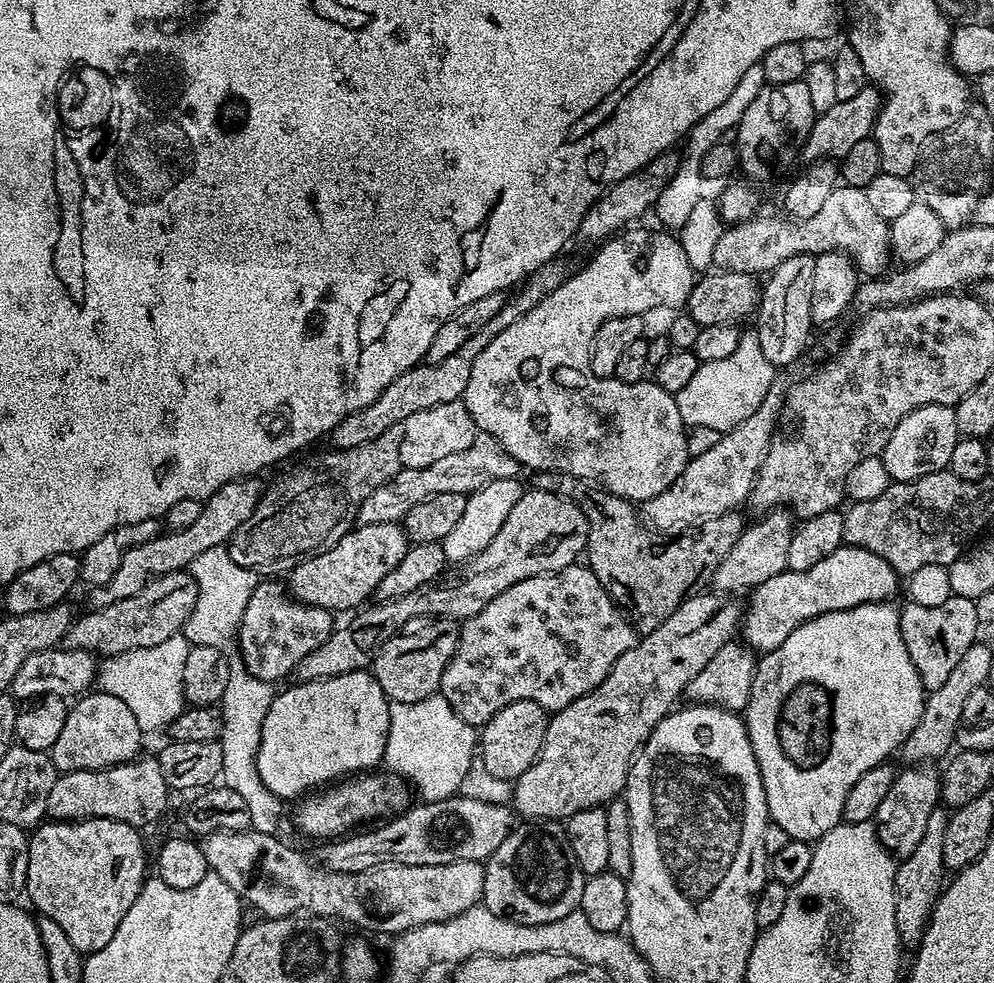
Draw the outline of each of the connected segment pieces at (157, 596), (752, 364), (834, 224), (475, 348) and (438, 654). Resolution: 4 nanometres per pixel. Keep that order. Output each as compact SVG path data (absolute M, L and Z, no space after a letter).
M181 570L155 577L134 598L115 600L110 606L92 608L85 616L79 615L64 635L63 643L104 658L120 656L146 646L158 646L158 642L166 642L166 638L177 635L183 629L198 602L199 594L199 586L191 571Z
M741 335L738 350L734 350L730 358L722 358L719 362L702 362L698 366L698 371L694 373L694 378L690 378L690 383L675 393L678 414L682 414L685 425L692 427L693 424L696 428L709 428L710 431L716 432L712 434L723 434L728 429L738 426L746 418L750 418L750 414L754 414L754 410L762 406L770 386L777 383L776 375L778 375L777 369L770 362L770 358L762 354L762 346L756 335Z
M837 186L830 194L830 198L826 198L822 210L818 210L818 214L814 214L814 218L793 220L785 218L783 215L780 216L768 217L762 214L737 226L725 227L714 249L713 265L726 272L741 272L759 277L760 272L771 274L786 258L794 258L795 256L818 257L824 252L837 251L847 254L865 277L876 278L883 273L880 271L887 266L888 259L890 261L893 259L889 221L878 218L878 214L870 207L870 202L866 202L863 188Z
M474 334L465 344L458 346L458 350L450 354L450 358L442 358L442 362L437 364L421 362L416 367L406 370L406 374L394 378L394 382L390 382L390 386L386 386L386 390L382 390L382 394L378 394L374 402L370 402L370 406L350 414L337 428L332 429L330 440L336 443L333 445L337 449L362 446L378 438L378 434L386 434L390 426L403 424L406 418L410 418L410 414L418 414L418 410L442 406L446 402L461 399L466 390L466 382L470 382L474 358L478 358L478 354L482 354L487 345L484 336Z
M420 616L376 649L370 665L371 674L392 704L422 702L422 698L440 692L444 671L450 658L454 658L459 641L460 624L457 621L449 620L447 616Z

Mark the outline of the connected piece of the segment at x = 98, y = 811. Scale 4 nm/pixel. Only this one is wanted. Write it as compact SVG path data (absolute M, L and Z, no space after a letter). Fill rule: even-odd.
M137 758L130 764L119 764L97 772L65 772L57 775L54 790L50 792L48 816L53 821L110 818L133 824L138 829L143 829L144 824L154 823L168 804L170 789L159 759L144 759Z

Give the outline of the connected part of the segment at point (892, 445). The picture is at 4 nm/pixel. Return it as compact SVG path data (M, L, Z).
M931 404L906 414L906 418L898 422L894 434L890 434L890 442L886 442L882 453L889 477L899 482L917 480L931 472L945 471L959 439L961 435L956 425L956 413L949 405Z

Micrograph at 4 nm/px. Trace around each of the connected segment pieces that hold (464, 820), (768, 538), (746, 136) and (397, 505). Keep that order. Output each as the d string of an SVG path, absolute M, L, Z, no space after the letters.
M461 794L454 795L452 797L448 797L442 800L434 800L434 801L423 801L417 803L418 806L410 809L409 807L405 812L399 813L398 818L392 820L389 819L385 821L384 826L376 829L370 830L371 828L359 831L362 832L354 832L348 835L345 835L343 838L336 838L333 840L323 841L316 852L314 851L315 859L321 863L324 867L334 870L336 873L360 873L362 870L376 868L378 865L384 864L394 864L394 865L408 865L408 866L422 866L422 865L442 865L446 862L454 862L454 861L472 861L478 860L481 862L487 861L489 857L492 856L494 850L498 848L505 841L509 833L512 831L514 827L514 821L512 821L512 816L514 817L513 809L509 805L505 804L496 804L496 803L484 803L479 802L478 800L474 800L470 797L466 797Z
M773 510L759 517L757 524L749 523L738 542L718 566L710 581L720 594L736 594L756 588L766 578L782 574L788 567L790 540L794 531L794 516L788 510Z
M803 80L765 86L734 132L739 171L744 171L749 181L757 180L760 184L782 175L801 155L817 115L814 106L810 106L810 90L806 90Z
M477 434L469 448L459 454L449 454L430 466L401 468L390 482L378 486L378 490L362 502L356 518L360 524L395 524L403 521L416 504L426 502L434 494L471 494L495 480L519 477L519 472L522 472L521 464L494 437Z

